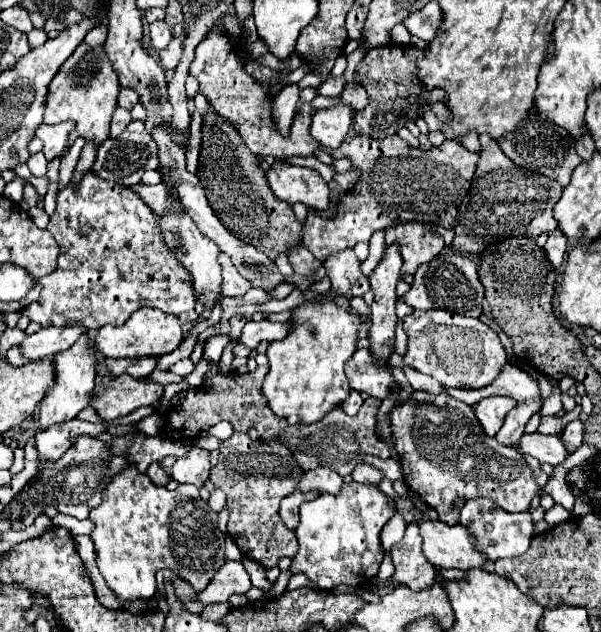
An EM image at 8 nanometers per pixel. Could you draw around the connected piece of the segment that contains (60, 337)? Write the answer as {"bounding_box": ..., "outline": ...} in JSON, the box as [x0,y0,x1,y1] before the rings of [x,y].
{"bounding_box":[20,325,88,359],"outline":[[[82,325],[44,327],[38,333],[28,335],[20,347],[26,359],[52,359],[56,353],[70,349],[84,333],[88,333],[88,329]]]}

